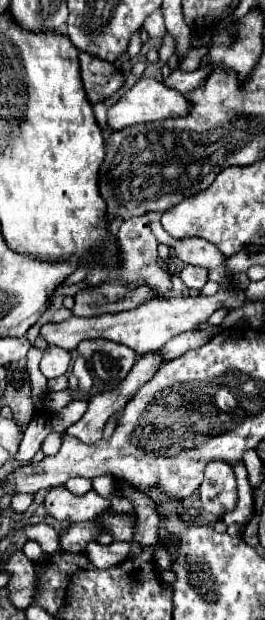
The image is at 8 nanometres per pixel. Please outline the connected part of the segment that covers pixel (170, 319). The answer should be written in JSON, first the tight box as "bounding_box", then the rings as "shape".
{"bounding_box":[40,284,246,356],"shape":[[[222,284],[220,290],[214,296],[196,296],[196,298],[152,298],[144,304],[140,304],[134,310],[128,312],[116,312],[116,314],[100,314],[94,318],[68,318],[64,322],[58,324],[44,324],[40,334],[48,340],[48,344],[58,344],[66,350],[74,350],[82,340],[96,340],[96,338],[106,338],[118,344],[124,344],[128,348],[132,348],[134,352],[138,352],[140,356],[150,354],[160,350],[172,336],[188,332],[188,330],[196,330],[198,322],[206,322],[208,316],[212,316],[216,310],[220,308],[238,308],[240,304],[246,304],[246,292],[230,286],[230,284]]]}

